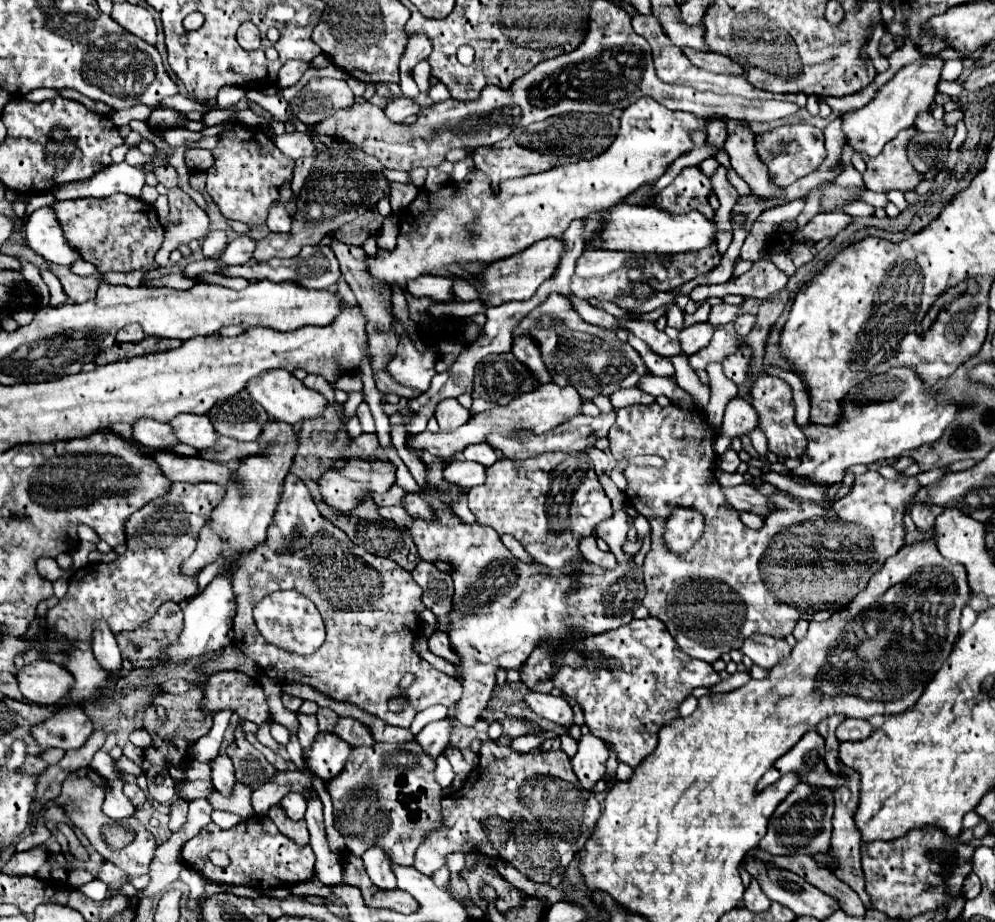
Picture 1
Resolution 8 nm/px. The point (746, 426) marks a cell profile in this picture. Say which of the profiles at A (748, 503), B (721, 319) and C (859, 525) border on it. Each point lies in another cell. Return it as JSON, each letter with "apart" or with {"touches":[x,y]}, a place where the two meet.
{"A":"apart","B":"apart","C":{"touches":[716,440]}}

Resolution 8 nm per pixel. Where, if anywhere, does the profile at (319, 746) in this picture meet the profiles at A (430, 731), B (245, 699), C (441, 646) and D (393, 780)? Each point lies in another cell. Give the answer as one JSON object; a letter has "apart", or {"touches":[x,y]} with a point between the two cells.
{"A":"apart","B":"apart","C":"apart","D":{"touches":[343,767]}}

